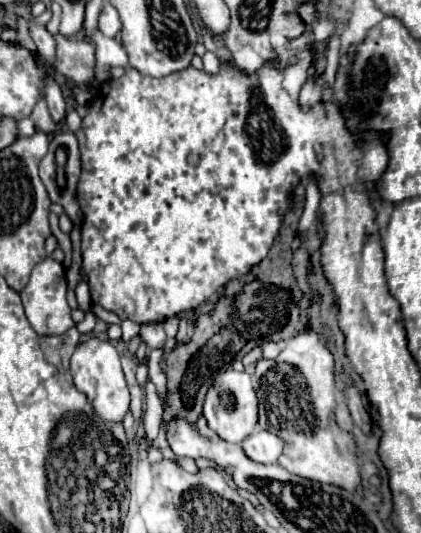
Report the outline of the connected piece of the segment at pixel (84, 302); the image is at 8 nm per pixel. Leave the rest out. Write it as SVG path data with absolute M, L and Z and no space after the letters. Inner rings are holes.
M78 281L78 285L76 285L76 299L78 299L78 307L86 313L90 309L90 305L92 305L86 281Z

